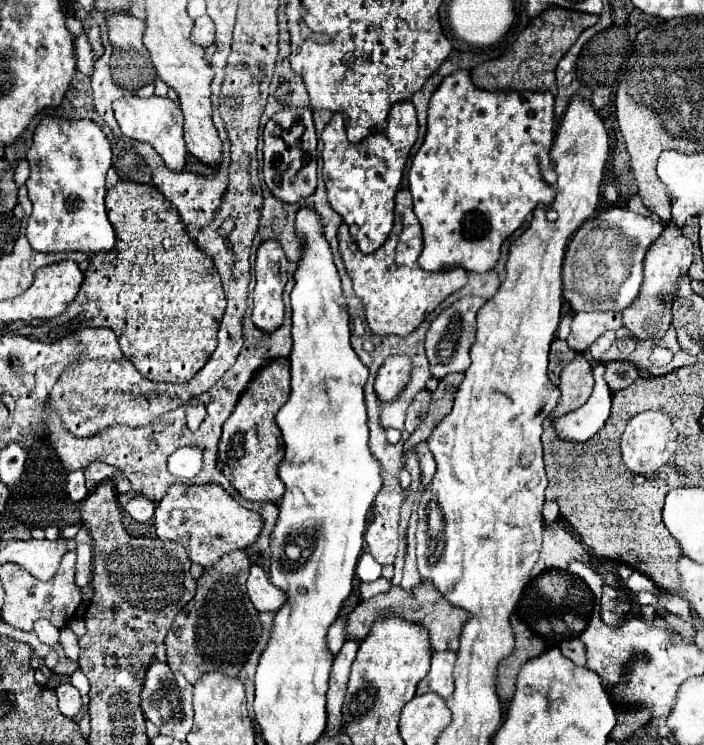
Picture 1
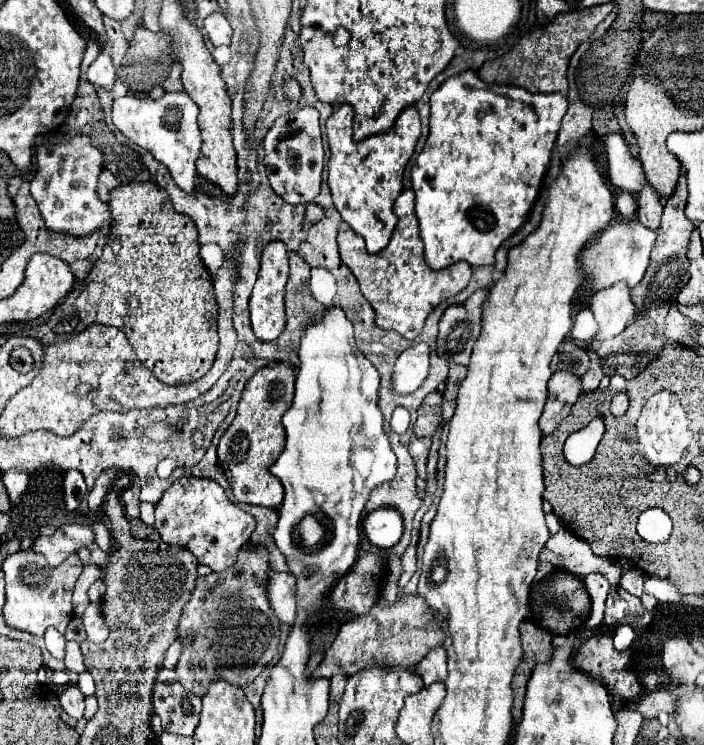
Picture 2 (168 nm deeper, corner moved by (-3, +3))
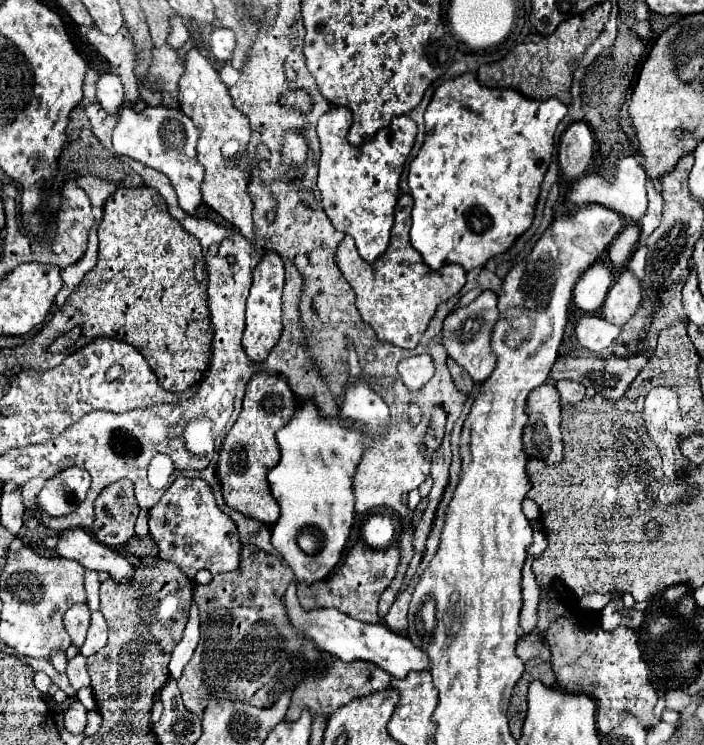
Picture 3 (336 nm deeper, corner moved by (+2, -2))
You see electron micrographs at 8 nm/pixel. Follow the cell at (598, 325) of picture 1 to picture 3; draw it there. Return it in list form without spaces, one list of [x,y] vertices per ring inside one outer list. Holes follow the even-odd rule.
[[[624,271],[620,279],[610,287],[606,301],[602,305],[602,317],[610,323],[624,325],[638,311],[642,301],[642,285],[640,279],[634,277],[632,271]]]

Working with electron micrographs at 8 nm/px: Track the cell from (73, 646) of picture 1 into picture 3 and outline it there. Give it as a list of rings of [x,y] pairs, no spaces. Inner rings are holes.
[[[78,653],[72,661],[68,661],[66,675],[68,675],[68,679],[70,679],[70,685],[72,685],[76,691],[82,689],[82,687],[88,687],[88,685],[90,685],[90,675],[88,675],[88,669],[86,669],[86,657]]]

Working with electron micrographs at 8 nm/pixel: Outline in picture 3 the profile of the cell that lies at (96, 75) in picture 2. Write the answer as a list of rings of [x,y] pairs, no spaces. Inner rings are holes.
[[[104,73],[104,75],[100,75],[96,89],[98,89],[96,99],[104,107],[104,111],[110,115],[116,115],[124,101],[124,89],[122,89],[120,79],[112,73]]]

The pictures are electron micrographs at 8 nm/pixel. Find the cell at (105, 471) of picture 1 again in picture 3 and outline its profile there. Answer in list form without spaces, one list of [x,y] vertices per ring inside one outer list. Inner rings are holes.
[[[118,481],[108,485],[94,503],[98,525],[108,529],[108,533],[96,533],[94,523],[94,535],[100,543],[108,547],[116,547],[126,543],[134,535],[134,521],[140,513],[140,507],[134,499],[134,487],[130,481]]]

